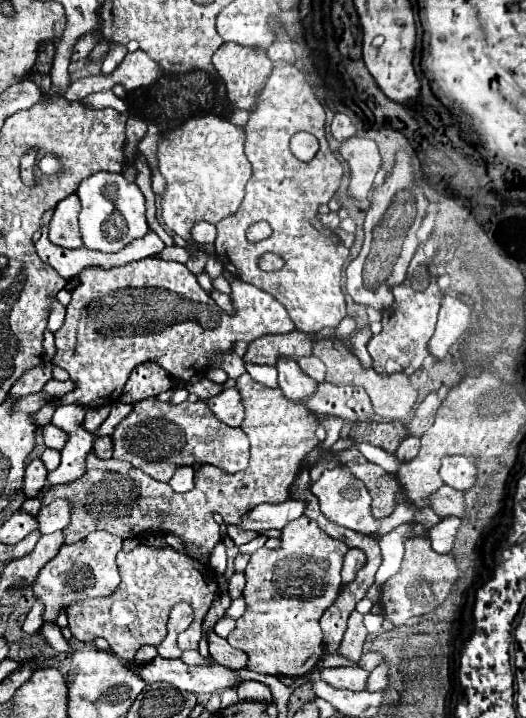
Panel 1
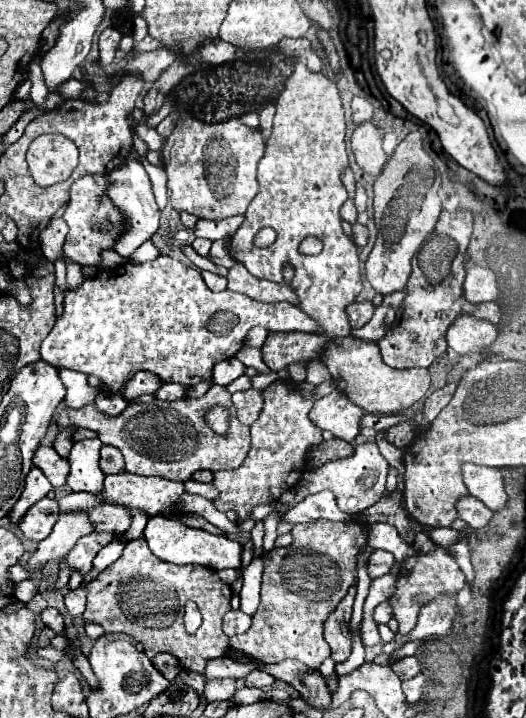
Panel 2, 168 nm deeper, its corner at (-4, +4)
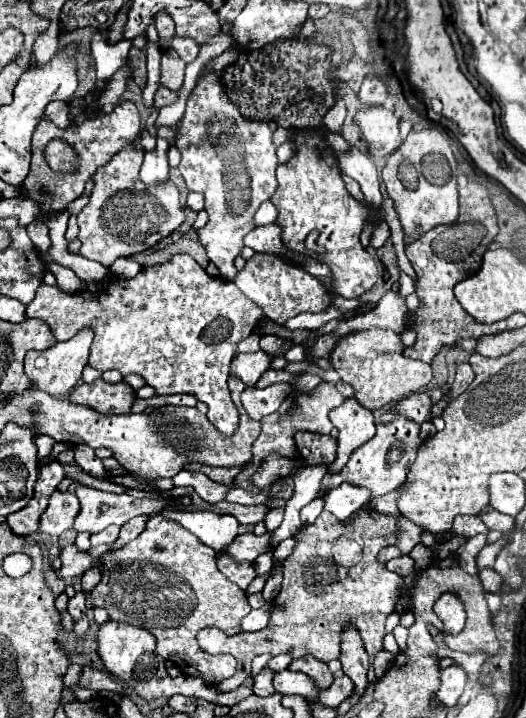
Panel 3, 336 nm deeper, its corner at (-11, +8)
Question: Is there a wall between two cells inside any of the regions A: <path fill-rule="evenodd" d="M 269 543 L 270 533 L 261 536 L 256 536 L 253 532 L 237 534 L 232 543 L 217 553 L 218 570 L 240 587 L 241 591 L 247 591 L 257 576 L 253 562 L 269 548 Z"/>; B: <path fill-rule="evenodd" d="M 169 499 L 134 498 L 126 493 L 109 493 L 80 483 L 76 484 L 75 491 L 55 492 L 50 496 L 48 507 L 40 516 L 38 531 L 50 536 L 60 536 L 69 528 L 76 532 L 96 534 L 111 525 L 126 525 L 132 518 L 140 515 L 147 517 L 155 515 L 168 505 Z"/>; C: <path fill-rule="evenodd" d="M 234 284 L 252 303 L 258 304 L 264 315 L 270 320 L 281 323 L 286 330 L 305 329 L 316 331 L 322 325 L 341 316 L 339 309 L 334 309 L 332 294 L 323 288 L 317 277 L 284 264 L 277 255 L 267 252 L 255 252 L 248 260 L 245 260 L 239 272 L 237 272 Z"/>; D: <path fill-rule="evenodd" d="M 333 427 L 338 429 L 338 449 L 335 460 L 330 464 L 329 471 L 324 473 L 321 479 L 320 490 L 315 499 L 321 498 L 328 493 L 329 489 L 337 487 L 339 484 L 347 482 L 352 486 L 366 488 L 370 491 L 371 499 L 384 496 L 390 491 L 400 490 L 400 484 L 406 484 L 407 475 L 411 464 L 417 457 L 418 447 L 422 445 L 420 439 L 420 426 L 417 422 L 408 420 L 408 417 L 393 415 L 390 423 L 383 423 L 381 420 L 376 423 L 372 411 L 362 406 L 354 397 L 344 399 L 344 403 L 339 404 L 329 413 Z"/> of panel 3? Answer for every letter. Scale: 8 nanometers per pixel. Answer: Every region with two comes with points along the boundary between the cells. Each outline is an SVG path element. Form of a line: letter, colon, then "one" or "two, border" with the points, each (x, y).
A: two, border (221, 553), (226, 553), (240, 563), (252, 563)
B: two, border (75, 491), (79, 505), (71, 527)
C: two, border (330, 306), (317, 312), (303, 311), (281, 323)
D: two, border (376, 423), (375, 432), (371, 438), (362, 443), (338, 471), (328, 471)

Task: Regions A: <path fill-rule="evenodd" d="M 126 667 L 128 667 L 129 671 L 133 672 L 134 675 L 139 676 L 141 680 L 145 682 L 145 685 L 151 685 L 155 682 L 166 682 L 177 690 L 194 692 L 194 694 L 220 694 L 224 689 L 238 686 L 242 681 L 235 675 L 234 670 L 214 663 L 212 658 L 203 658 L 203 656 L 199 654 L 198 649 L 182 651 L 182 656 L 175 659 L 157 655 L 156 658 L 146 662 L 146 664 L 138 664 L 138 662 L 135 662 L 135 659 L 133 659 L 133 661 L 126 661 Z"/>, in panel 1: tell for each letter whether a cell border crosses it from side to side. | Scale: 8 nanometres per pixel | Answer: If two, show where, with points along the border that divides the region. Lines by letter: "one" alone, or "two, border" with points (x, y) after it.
A: two, border (180, 656), (188, 664), (213, 664)

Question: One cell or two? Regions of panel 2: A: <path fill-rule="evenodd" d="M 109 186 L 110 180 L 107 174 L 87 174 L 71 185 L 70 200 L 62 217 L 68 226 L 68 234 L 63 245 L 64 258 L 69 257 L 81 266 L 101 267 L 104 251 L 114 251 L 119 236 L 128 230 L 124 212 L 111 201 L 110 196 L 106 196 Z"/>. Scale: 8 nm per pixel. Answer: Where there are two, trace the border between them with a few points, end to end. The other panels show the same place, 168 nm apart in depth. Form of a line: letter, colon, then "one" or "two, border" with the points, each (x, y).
A: one

